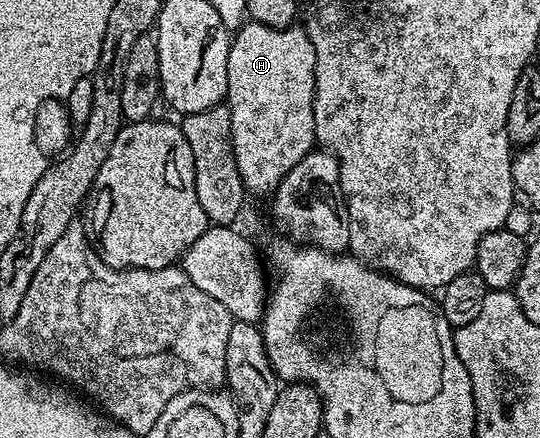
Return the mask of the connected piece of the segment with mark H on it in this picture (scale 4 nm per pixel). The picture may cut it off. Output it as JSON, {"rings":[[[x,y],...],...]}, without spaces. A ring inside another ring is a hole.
{"rings":[[[249,20],[232,35],[227,56],[227,105],[231,112],[231,140],[239,176],[250,195],[272,195],[273,191],[315,146],[315,48],[300,25],[284,28],[264,26]]]}

